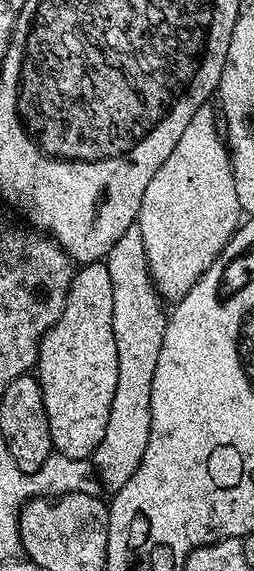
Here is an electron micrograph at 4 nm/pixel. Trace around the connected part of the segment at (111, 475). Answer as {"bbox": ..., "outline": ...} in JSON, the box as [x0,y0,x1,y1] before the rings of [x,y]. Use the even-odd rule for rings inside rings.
{"bbox":[91,224,168,492],"outline":[[[138,224],[131,226],[129,232],[125,232],[117,244],[113,244],[105,261],[109,268],[109,280],[113,280],[113,336],[117,340],[119,371],[117,392],[113,392],[113,408],[109,412],[109,424],[105,424],[105,436],[101,436],[101,444],[97,444],[91,459],[100,485],[105,490],[114,492],[120,490],[139,467],[141,456],[145,456],[145,444],[149,444],[151,385],[168,315],[165,310],[163,314],[165,302],[159,297],[151,278],[145,240],[141,240]]]}

